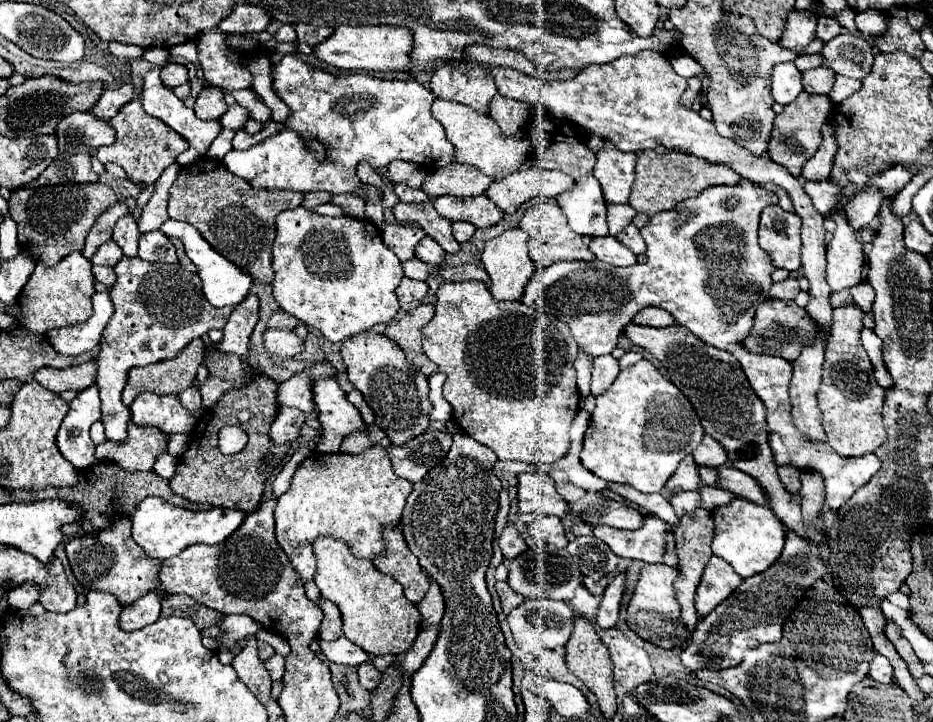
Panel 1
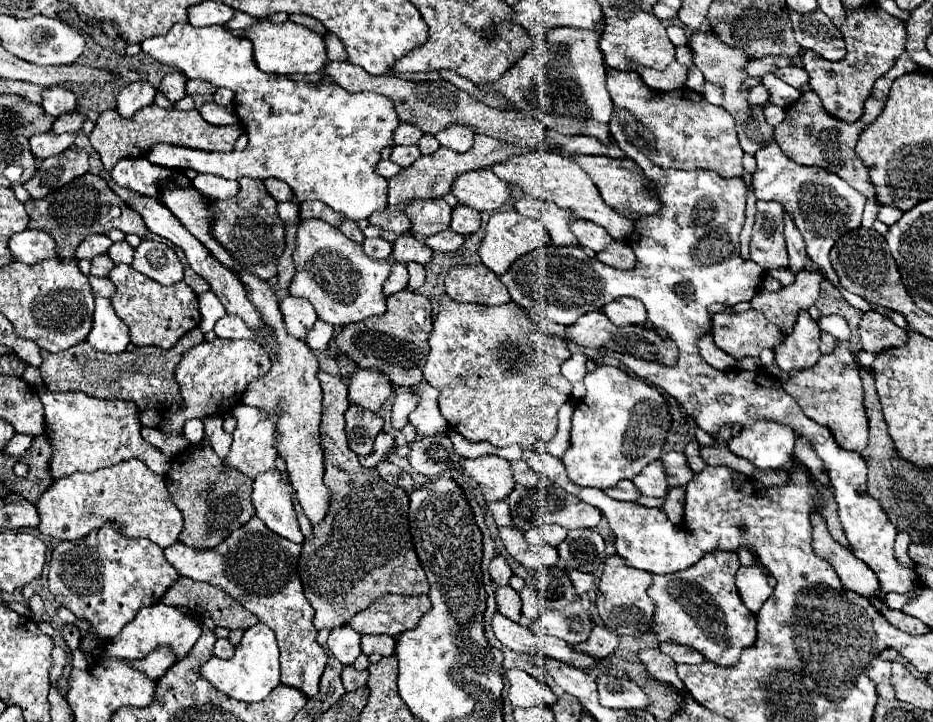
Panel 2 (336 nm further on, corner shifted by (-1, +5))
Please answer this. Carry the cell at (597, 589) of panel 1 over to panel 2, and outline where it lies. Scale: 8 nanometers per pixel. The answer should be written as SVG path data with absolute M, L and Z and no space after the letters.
M565 569L565 571L567 571L567 575L569 575L569 579L571 579L571 583L573 583L573 587L579 595L587 593L593 587L593 581L595 581L593 575L581 573L581 571L575 571L575 569Z

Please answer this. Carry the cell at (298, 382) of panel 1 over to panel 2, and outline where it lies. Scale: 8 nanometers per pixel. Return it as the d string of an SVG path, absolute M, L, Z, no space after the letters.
M237 405L231 413L237 419L237 429L233 431L233 443L229 449L229 455L223 459L225 469L235 469L249 479L255 479L259 473L275 471L277 469L277 451L273 451L275 443L275 431L273 431L273 415L261 415L255 407L249 405Z

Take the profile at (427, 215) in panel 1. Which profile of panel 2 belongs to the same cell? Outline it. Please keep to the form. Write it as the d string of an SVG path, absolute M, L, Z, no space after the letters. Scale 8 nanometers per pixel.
M415 199L409 203L409 219L413 223L413 235L423 239L449 229L451 207L443 199Z

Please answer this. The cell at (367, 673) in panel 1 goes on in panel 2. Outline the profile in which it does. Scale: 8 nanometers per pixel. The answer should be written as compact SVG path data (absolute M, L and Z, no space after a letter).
M345 667L343 673L341 673L341 681L343 681L345 691L355 691L359 687L365 687L367 675L369 675L367 671L357 671L353 667Z

